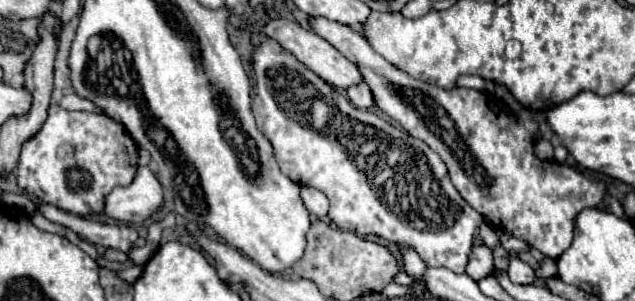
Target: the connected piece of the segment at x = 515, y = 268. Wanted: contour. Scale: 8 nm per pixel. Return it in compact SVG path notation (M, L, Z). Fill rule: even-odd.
M510 256L510 264L508 264L508 276L514 284L532 284L534 282L534 270L520 260L518 256Z

